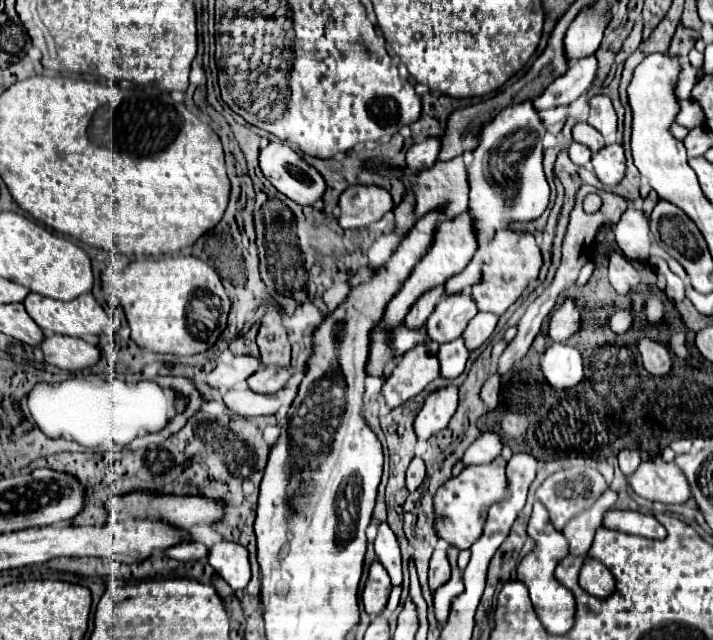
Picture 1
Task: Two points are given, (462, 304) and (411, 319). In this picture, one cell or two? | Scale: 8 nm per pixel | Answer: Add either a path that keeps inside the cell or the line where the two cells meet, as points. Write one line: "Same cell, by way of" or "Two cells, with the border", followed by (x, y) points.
Two cells, with the border (425, 328), (428, 317), (432, 314), (432, 311), (434, 311), (436, 305), (440, 302), (440, 299), (442, 299), (442, 297), (446, 293)

